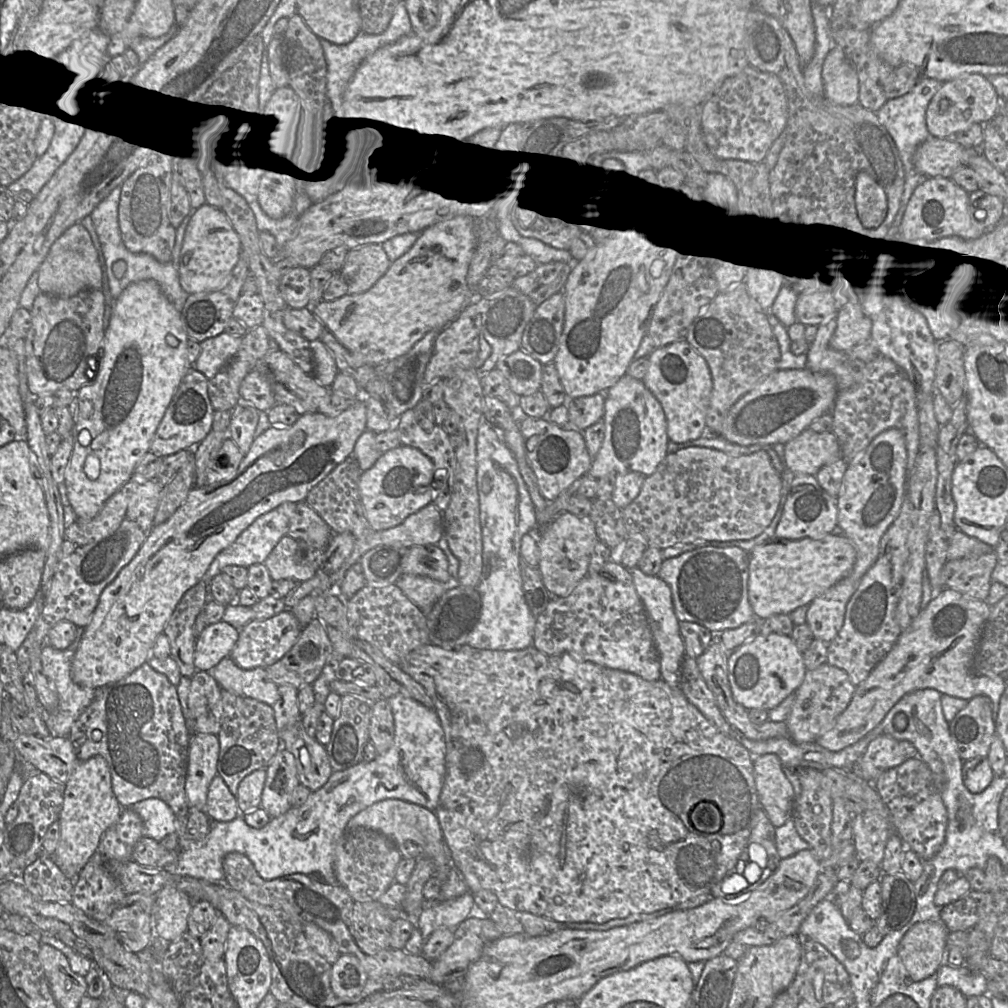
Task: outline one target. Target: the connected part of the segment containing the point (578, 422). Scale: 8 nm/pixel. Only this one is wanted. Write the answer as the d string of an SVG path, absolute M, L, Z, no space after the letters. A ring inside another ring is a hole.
M602 394L568 399L567 409L570 426L584 432L604 417L604 404L605 396Z

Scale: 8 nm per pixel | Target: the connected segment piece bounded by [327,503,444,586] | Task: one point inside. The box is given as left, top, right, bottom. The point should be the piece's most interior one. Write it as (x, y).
(426, 526)

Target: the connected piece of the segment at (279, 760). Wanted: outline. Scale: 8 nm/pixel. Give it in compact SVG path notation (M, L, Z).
M281 740L281 749L273 757L266 767L266 781L262 792L261 808L263 808L271 818L284 815L292 807L292 795L295 787L300 784L295 756L286 749L285 742Z

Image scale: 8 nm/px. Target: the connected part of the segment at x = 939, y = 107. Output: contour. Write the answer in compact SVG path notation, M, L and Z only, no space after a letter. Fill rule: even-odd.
M968 74L944 82L931 99L926 111L930 136L953 138L975 123L984 124L1002 111L1002 100L987 77Z

